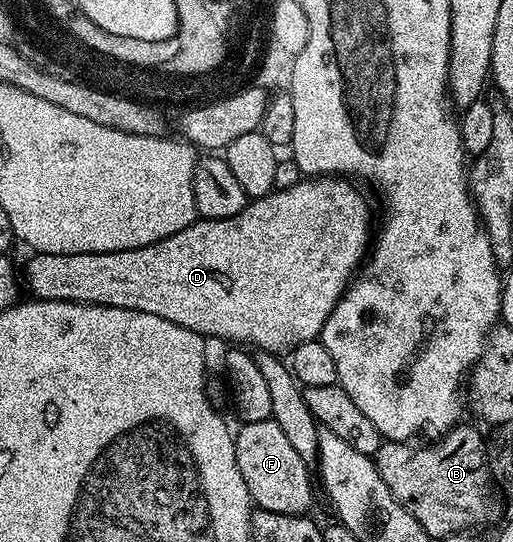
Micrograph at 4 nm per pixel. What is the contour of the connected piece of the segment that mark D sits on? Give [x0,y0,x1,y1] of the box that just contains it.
[25,176,373,354]

